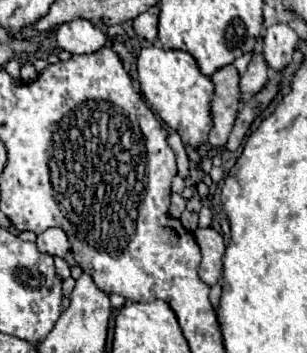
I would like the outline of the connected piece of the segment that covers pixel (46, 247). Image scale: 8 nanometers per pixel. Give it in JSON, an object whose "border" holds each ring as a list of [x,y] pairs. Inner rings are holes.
{"border":[[[60,228],[44,230],[42,234],[38,234],[36,244],[38,244],[40,252],[46,252],[50,256],[60,256],[60,258],[64,258],[68,254],[68,250],[70,250],[68,238]]]}

